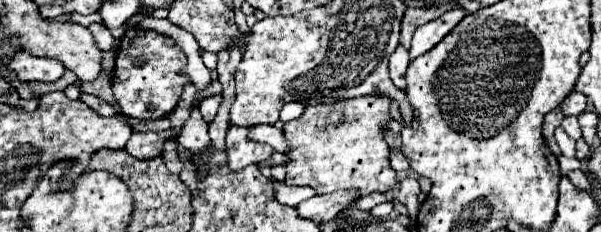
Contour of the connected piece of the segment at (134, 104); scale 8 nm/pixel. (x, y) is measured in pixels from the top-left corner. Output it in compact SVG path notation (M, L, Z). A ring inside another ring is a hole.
M138 26L128 28L126 34L120 40L118 56L116 56L116 82L112 84L114 96L118 104L122 106L124 114L138 120L150 120L150 118L164 118L168 116L176 104L182 98L184 84L190 80L182 70L186 68L188 60L182 48L176 46L176 42L168 36L162 36L154 30L142 30ZM136 58L146 58L146 64L142 68L134 66ZM154 104L156 110L150 112L148 106Z

